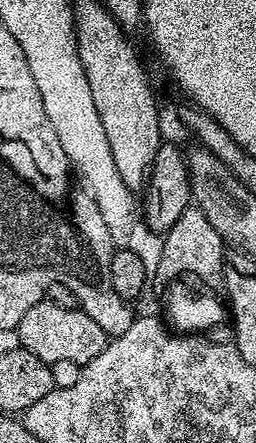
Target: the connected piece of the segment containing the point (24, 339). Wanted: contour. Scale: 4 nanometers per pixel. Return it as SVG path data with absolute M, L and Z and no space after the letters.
M44 299L32 306L21 318L18 326L19 347L29 350L29 354L37 354L41 362L52 365L57 362L77 362L79 365L88 364L101 350L105 350L108 334L89 318L89 314L79 308L64 310L52 300Z

